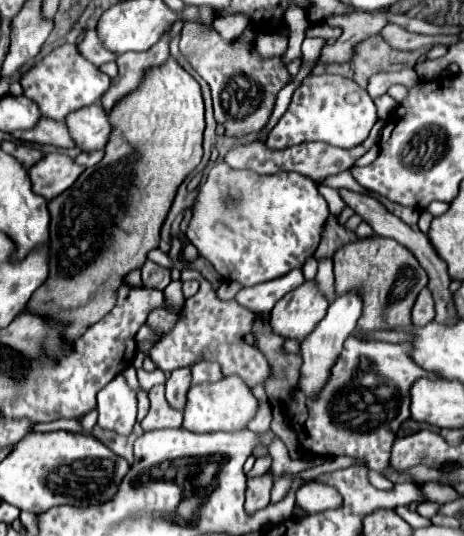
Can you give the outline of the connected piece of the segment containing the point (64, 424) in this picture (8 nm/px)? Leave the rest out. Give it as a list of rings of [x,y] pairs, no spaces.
[[[58,419],[49,423],[38,423],[31,432],[44,433],[57,430],[83,433],[80,421],[77,419]]]

